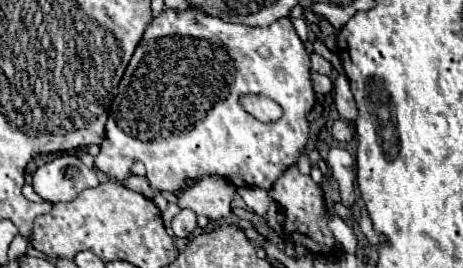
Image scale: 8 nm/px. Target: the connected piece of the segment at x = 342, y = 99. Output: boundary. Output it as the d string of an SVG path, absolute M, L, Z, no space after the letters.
M343 73L335 81L333 91L335 91L335 103L337 103L339 115L353 123L357 119L357 105L355 105L355 99L353 99L351 91L349 91L349 81L347 81L347 77Z

